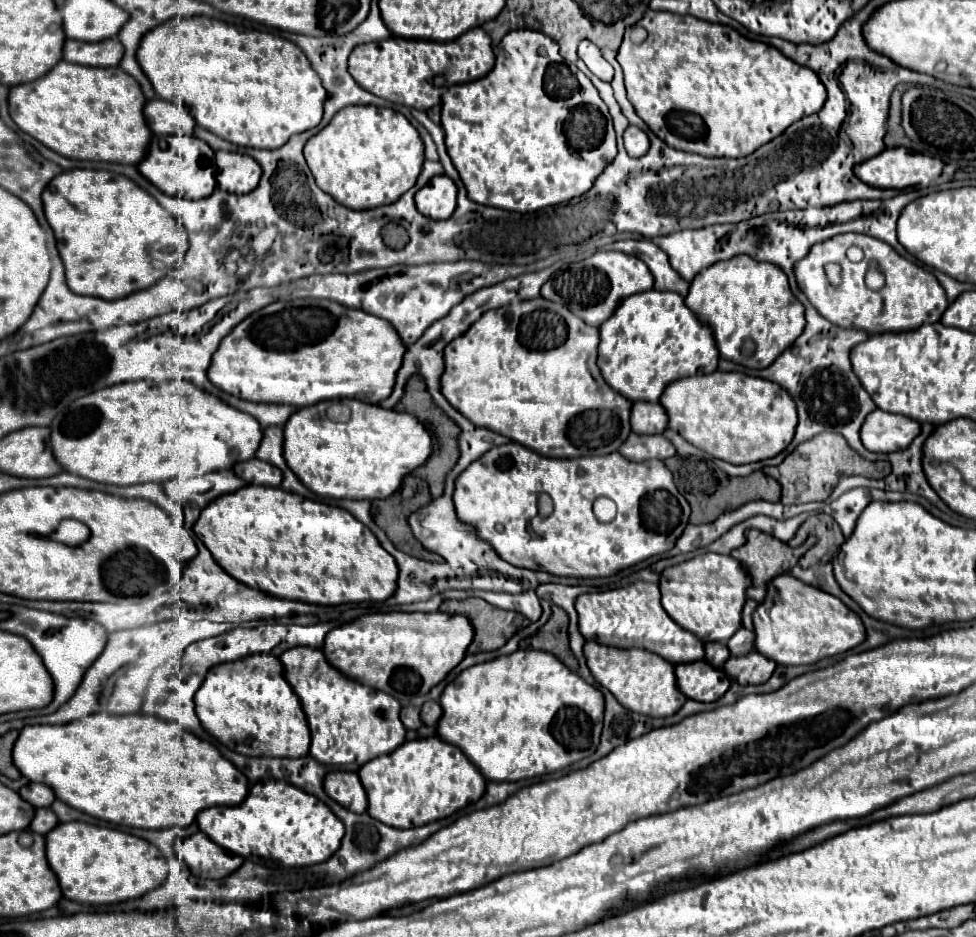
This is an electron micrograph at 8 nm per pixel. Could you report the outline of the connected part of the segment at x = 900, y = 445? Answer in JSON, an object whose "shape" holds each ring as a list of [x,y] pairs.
{"shape":[[[875,409],[865,417],[861,427],[861,443],[875,453],[893,453],[909,447],[919,431],[921,427],[917,421],[905,415]]]}

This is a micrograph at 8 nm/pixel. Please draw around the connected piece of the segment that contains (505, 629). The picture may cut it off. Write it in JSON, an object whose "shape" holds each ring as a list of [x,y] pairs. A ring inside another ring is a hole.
{"shape":[[[469,597],[461,601],[443,601],[439,611],[443,613],[459,613],[465,615],[473,621],[475,625],[475,639],[473,645],[469,647],[469,653],[479,653],[479,651],[495,651],[507,643],[511,635],[517,633],[517,629],[523,625],[523,615],[505,611],[499,607],[493,607],[491,603]]]}

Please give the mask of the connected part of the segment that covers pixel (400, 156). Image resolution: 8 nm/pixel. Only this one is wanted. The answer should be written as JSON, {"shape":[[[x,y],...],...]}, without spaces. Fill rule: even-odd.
{"shape":[[[373,105],[341,109],[331,123],[305,145],[307,165],[317,185],[349,209],[373,209],[395,203],[409,191],[423,167],[423,141],[397,111]]]}

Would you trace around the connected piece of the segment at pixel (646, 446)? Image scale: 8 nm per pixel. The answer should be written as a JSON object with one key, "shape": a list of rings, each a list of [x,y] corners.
{"shape":[[[631,433],[629,439],[619,447],[619,453],[629,461],[649,461],[667,459],[675,455],[675,447],[663,435],[637,435]]]}

